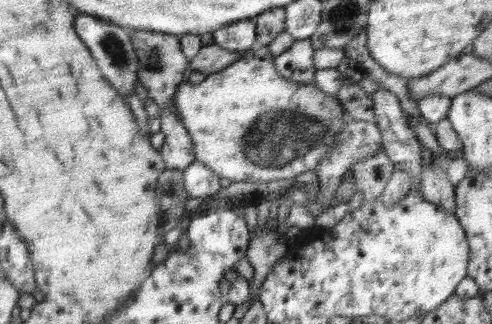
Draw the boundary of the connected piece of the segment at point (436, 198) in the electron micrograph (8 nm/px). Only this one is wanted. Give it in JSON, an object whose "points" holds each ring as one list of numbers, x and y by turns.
{"points":[[431,165,420,174,420,192,422,197,444,211,454,215,456,200,454,186,449,180,445,167]]}

